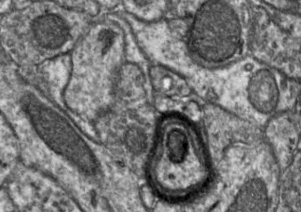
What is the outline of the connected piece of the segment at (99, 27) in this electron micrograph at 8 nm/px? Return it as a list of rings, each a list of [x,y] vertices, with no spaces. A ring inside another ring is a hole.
[[[94,21],[70,52],[71,76],[63,92],[66,105],[94,122],[114,102],[114,88],[118,71],[125,60],[125,38],[123,30],[110,21]]]

